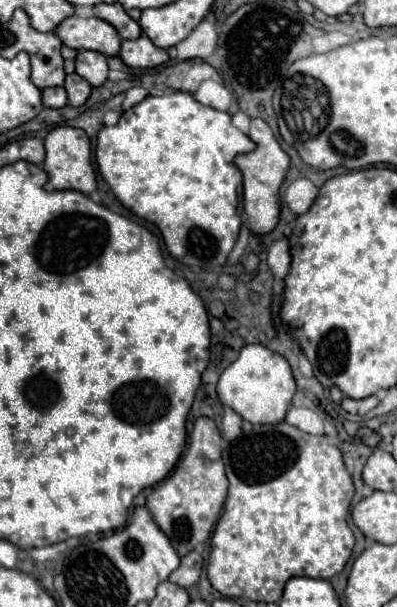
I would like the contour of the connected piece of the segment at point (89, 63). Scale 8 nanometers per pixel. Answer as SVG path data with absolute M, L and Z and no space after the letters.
M81 50L75 58L77 74L87 80L91 86L101 86L107 80L107 58L101 52Z

